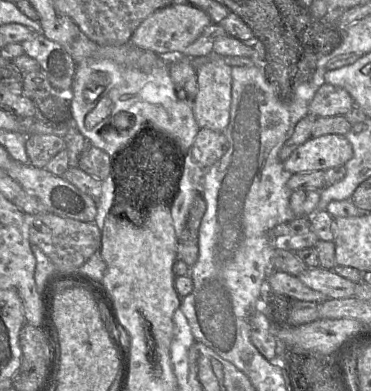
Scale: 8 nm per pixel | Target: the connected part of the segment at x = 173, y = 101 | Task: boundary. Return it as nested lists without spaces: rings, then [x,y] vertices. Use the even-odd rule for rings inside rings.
[[[103,59],[93,64],[77,64],[71,89],[66,94],[68,94],[68,102],[70,104],[70,108],[72,111],[73,128],[77,130],[78,132],[80,132],[86,138],[86,140],[90,142],[92,145],[94,145],[97,148],[102,149],[107,154],[109,154],[112,161],[113,161],[113,156],[118,151],[123,149],[130,142],[135,143],[137,139],[144,133],[143,130],[145,129],[155,130],[173,139],[176,142],[173,144],[174,147],[180,152],[181,156],[183,157],[183,154],[186,154],[191,150],[195,142],[195,138],[200,129],[194,117],[193,101],[185,101],[185,100],[181,100],[178,98],[173,81],[170,77],[169,66],[157,67],[152,71],[143,72],[132,66],[121,66],[120,64],[114,62],[113,60],[109,60],[109,59]],[[120,113],[128,113],[129,115],[127,116],[135,116],[135,120],[133,124],[128,129],[120,129],[120,126],[118,126],[118,122],[120,121],[121,117],[119,117],[119,119],[116,122],[114,122],[114,120]]]

